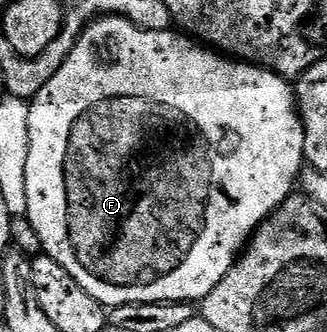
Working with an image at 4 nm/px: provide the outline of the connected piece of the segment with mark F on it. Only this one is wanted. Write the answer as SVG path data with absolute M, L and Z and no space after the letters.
M100 16L88 24L75 40L65 63L30 102L29 155L25 166L26 219L40 235L43 253L57 259L57 263L61 263L61 267L65 267L65 271L69 271L69 275L104 307L158 301L202 302L209 291L225 279L260 223L292 196L294 189L291 188L294 185L296 188L305 168L303 121L288 78L190 43L195 44L175 31L158 33L137 27L125 17Z

